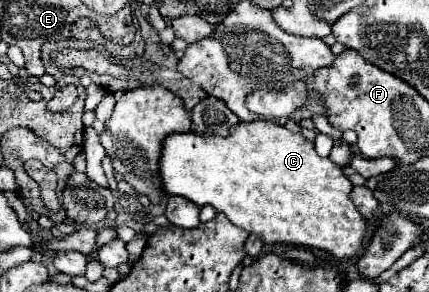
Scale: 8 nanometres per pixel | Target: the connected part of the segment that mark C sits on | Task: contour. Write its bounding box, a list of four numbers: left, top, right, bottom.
[159,121,365,259]

